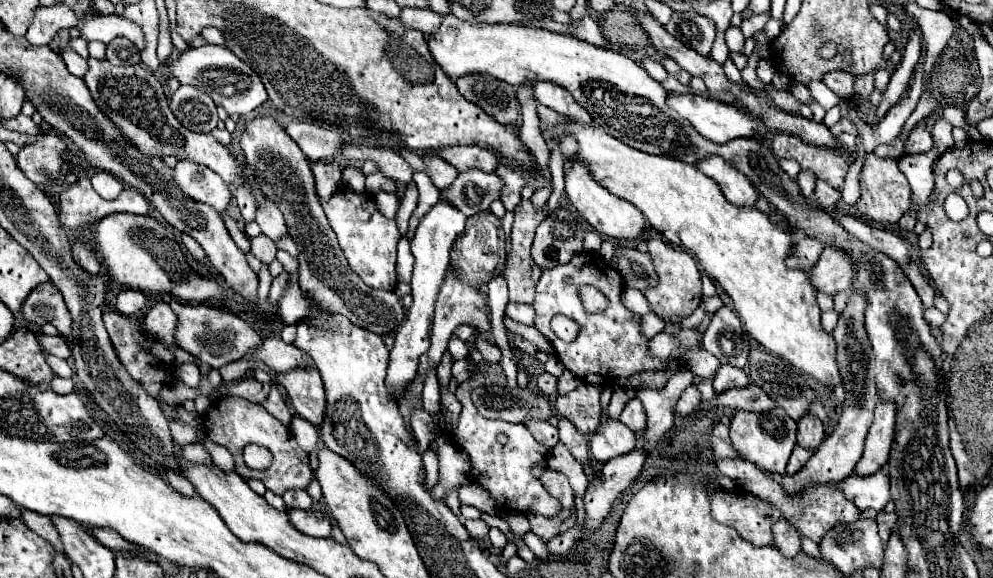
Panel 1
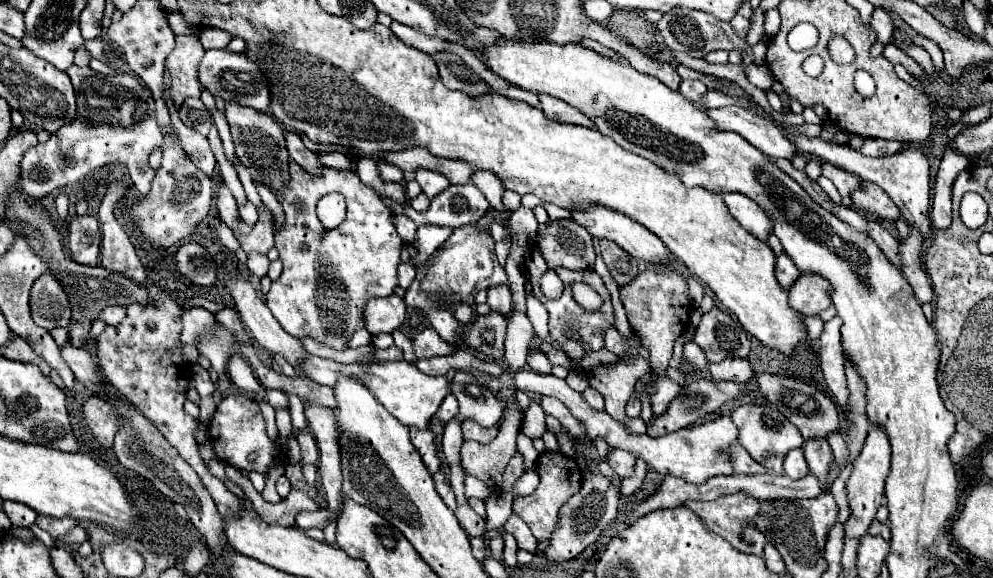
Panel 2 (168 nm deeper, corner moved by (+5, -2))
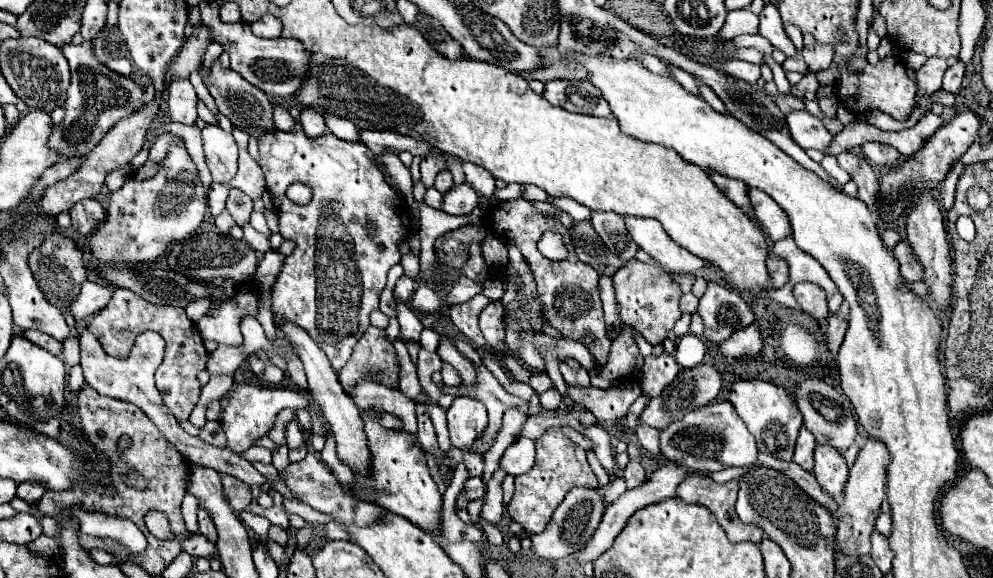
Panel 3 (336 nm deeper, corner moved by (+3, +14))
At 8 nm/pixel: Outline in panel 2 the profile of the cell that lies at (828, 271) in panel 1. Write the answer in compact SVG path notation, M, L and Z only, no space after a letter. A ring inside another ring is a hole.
M802 274L790 288L790 304L802 316L816 316L832 304L832 284L820 274Z

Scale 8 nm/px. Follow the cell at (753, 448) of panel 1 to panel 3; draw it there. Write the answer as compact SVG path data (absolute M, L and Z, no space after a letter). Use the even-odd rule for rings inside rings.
M736 380L730 390L730 402L748 430L754 434L760 452L778 456L786 462L792 460L798 430L802 426L802 414L794 402L794 396L786 388L762 380Z

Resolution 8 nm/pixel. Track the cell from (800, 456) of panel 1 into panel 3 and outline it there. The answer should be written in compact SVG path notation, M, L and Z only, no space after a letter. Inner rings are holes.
M802 426L798 442L796 442L796 450L794 450L794 462L808 472L812 472L814 468L814 448L816 448L814 436Z

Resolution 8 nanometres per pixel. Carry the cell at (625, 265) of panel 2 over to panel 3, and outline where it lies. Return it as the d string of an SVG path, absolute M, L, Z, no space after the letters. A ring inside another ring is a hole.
M592 212L590 218L596 234L604 240L604 244L614 252L622 262L630 262L638 252L632 236L626 230L624 218L616 212Z

